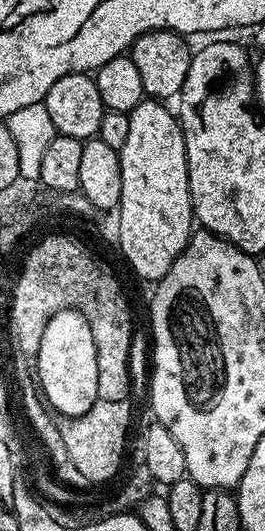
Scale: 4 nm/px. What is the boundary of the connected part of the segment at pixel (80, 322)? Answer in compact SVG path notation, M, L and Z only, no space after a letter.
M60 310L51 316L51 320L47 320L43 340L39 340L35 378L44 401L62 419L83 416L97 401L101 389L95 340L87 320L78 310Z

